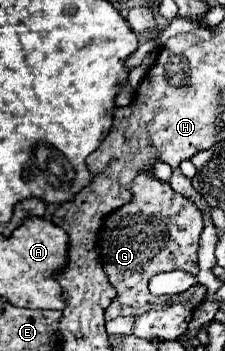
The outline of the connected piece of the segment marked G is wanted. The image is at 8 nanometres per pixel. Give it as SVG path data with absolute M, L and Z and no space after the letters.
M140 172L132 182L132 202L118 208L106 218L100 232L100 254L104 260L104 272L116 288L116 298L106 308L106 320L118 316L142 316L144 312L160 306L164 298L150 294L148 280L160 272L184 270L198 274L198 242L204 230L202 212L188 198L176 194L168 184L162 184L156 176Z

